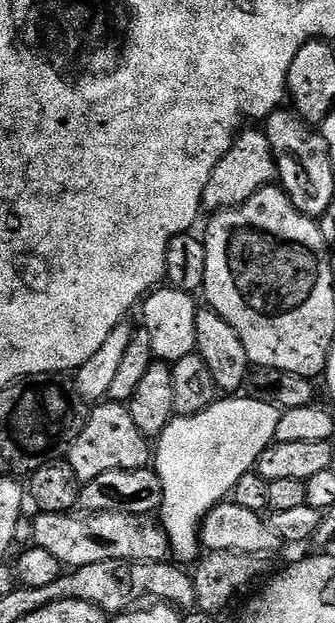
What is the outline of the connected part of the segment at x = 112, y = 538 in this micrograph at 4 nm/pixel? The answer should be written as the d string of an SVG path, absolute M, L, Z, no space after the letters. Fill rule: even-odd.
M38 513L32 519L33 544L58 558L70 569L112 562L162 562L170 555L167 534L154 521L127 513L55 514Z

